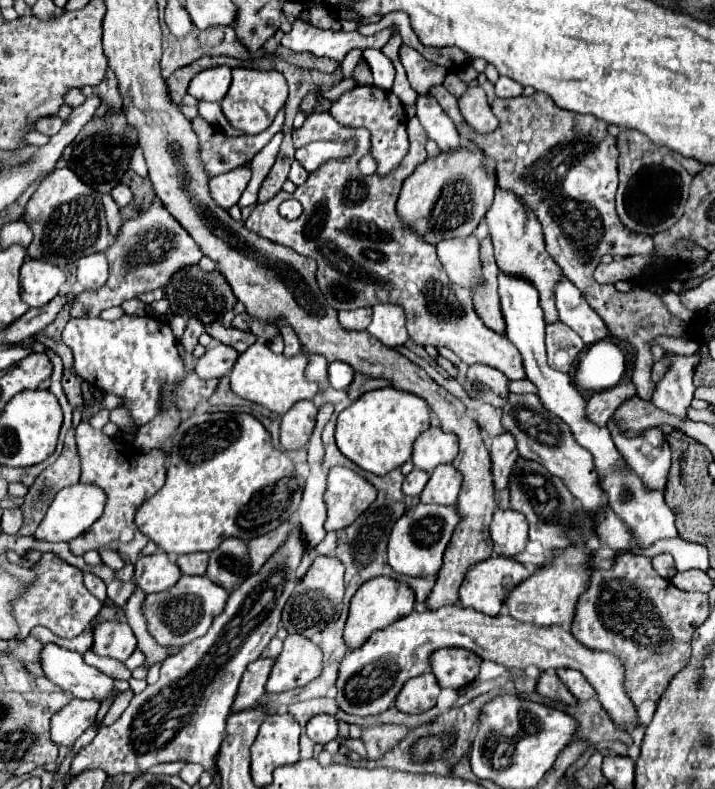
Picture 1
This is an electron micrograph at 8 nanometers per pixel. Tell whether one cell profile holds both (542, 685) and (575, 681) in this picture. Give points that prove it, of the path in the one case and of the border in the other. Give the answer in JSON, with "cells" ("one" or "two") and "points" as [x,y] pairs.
{"cells":"two","points":[[555,670],[559,680],[565,684],[569,692],[578,701]]}

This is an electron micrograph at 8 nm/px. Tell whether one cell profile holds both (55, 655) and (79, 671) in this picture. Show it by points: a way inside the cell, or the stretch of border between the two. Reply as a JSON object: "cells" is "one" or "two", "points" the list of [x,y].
{"cells":"one","points":[[67,666]]}

